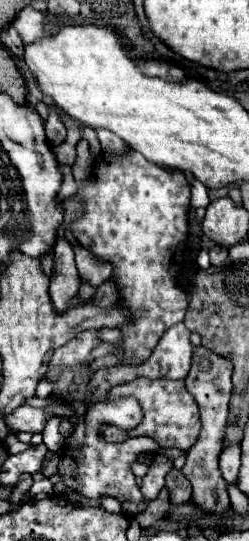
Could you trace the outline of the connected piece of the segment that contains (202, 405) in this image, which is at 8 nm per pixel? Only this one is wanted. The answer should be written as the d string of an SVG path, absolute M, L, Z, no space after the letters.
M199 346L193 350L193 364L191 370L185 378L189 394L195 398L199 412L201 412L201 434L193 448L187 452L187 462L183 466L183 474L193 486L193 502L199 504L199 508L207 512L223 512L229 508L229 496L225 488L225 480L221 476L221 470L217 466L217 458L223 448L223 438L225 438L225 428L227 428L227 406L229 398L233 392L231 384L231 374L233 374L233 364L211 350Z

